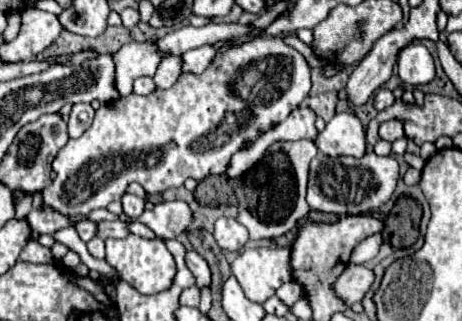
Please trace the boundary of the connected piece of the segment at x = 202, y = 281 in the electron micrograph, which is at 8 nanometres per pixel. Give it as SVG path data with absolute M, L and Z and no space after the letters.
M187 249L187 255L185 255L185 263L189 267L189 271L195 275L197 279L197 287L205 287L205 285L211 285L211 273L209 273L209 265L207 261L193 249Z

